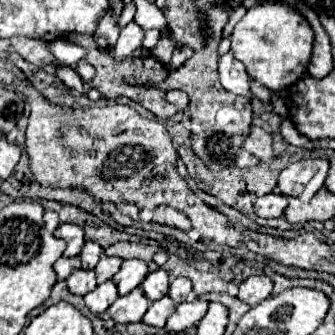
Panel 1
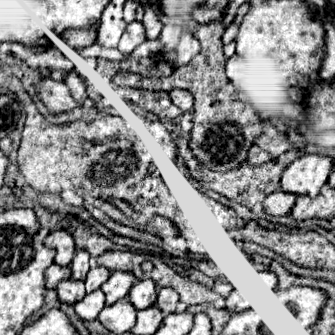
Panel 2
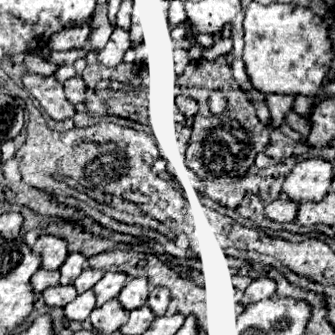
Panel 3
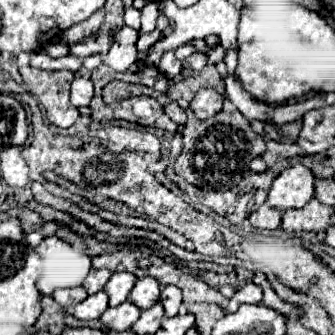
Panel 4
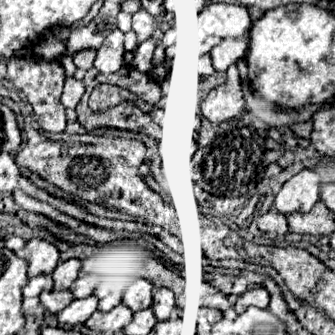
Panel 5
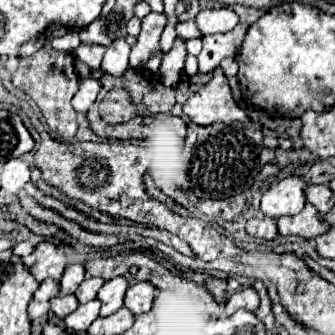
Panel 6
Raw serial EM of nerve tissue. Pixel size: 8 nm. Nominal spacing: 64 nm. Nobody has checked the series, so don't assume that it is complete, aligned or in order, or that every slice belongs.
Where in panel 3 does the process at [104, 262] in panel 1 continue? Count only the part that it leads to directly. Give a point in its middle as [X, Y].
[88, 279]

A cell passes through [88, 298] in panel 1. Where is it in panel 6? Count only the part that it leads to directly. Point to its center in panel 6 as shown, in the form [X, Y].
[78, 322]

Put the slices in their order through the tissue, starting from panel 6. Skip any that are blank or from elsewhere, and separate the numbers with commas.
6, 5, 4, 3, 2, 1

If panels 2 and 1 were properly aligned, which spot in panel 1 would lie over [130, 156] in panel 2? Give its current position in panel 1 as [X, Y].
[134, 153]

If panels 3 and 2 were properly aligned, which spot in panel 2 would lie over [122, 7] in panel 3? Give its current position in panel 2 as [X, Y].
[137, 1]

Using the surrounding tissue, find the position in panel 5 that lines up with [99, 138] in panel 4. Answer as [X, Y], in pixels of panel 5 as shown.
[87, 138]

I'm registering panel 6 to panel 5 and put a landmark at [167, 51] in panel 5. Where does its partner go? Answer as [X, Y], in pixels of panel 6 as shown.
[178, 51]

